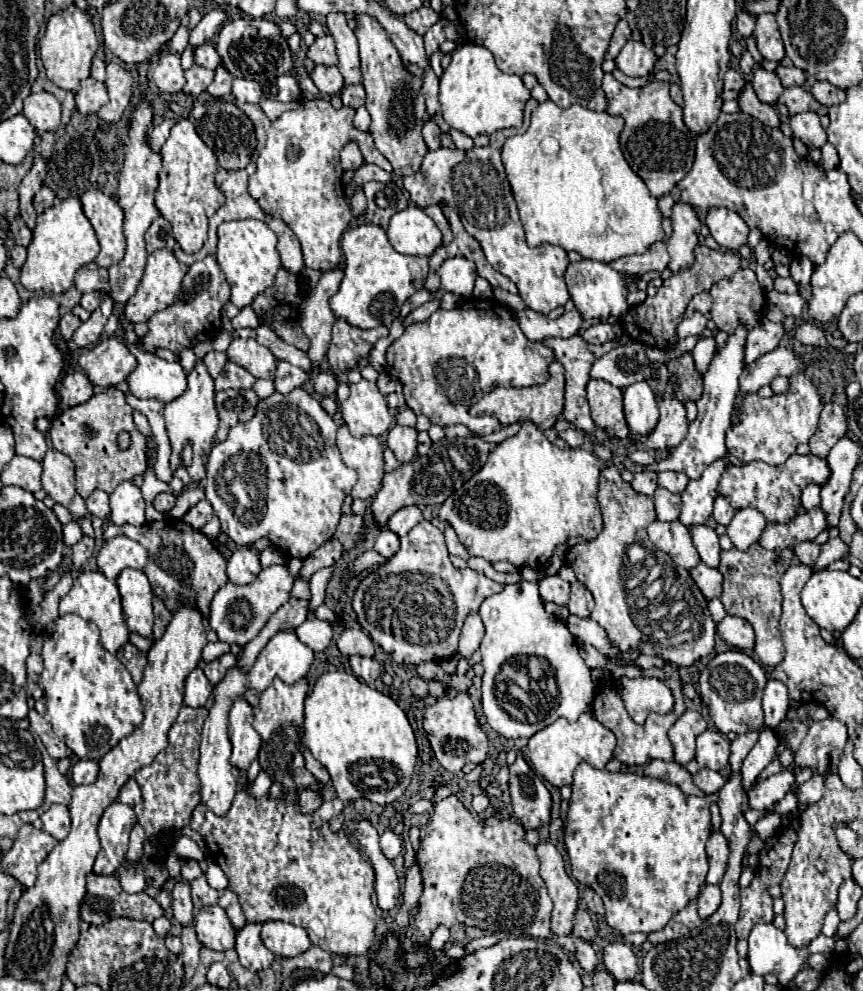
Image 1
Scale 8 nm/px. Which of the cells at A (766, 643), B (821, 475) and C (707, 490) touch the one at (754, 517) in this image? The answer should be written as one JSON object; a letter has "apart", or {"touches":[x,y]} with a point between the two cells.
{"A":{"touches":[746,550]},"B":{"touches":[756,509]},"C":"apart"}

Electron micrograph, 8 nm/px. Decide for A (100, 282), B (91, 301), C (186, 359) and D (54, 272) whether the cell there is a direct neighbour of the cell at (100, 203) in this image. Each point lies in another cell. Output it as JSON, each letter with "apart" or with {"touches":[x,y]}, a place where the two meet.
{"A":{"touches":[100,266]},"B":"apart","C":"apart","D":{"touches":[91,226]}}

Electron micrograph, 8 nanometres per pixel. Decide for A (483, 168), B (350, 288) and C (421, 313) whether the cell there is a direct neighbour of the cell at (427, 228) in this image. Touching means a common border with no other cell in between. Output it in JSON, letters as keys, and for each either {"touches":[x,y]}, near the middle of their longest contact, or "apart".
{"A":{"touches":[416,204]},"B":{"touches":[401,252]},"C":"apart"}

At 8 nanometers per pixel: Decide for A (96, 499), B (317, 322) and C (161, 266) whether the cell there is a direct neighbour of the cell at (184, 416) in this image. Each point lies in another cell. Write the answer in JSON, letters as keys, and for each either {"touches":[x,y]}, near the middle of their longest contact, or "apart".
{"A":"apart","B":"apart","C":"apart"}

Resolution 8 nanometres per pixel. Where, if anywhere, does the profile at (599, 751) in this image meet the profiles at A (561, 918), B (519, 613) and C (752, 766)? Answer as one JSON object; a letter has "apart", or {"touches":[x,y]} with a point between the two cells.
{"A":"apart","B":{"touches":[557,719]},"C":"apart"}

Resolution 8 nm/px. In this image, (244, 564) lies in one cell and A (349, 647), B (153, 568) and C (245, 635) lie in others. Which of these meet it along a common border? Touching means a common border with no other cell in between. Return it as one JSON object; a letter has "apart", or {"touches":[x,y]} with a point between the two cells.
{"A":"apart","B":{"touches":[226,571]},"C":{"touches":[249,583]}}

